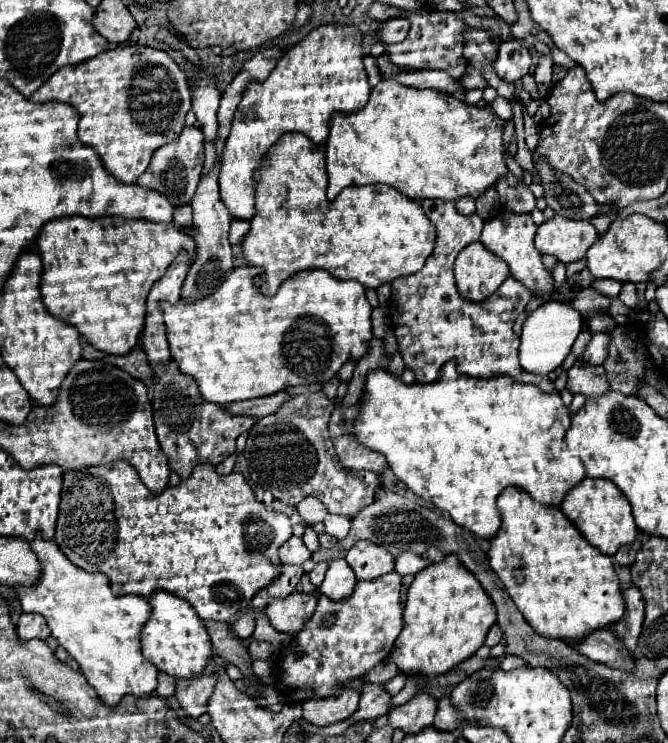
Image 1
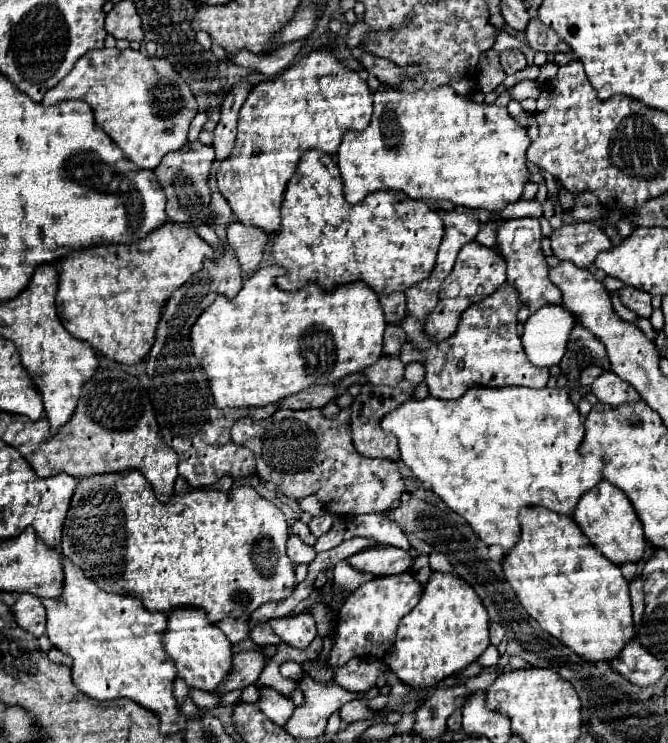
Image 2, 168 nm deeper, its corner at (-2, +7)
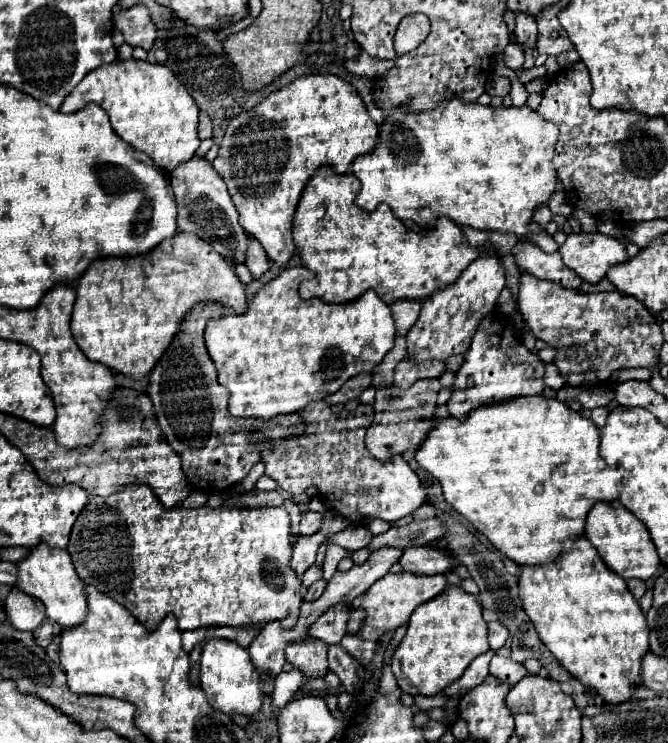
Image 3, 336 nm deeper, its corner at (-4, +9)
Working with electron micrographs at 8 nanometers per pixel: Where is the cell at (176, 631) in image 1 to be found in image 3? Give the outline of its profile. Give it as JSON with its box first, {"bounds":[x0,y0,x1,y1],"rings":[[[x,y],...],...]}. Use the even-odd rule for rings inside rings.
{"bounds":[200,640,264,716],"rings":[[[210,640],[206,642],[200,656],[200,688],[206,694],[208,704],[224,714],[252,716],[262,708],[264,692],[260,682],[260,672],[252,664],[248,650],[230,640]]]}

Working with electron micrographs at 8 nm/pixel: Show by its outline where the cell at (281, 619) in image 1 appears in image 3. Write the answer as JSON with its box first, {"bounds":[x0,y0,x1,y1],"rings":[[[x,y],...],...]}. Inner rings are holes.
{"bounds":[286,640,328,678],"rings":[[[304,640],[286,648],[286,660],[306,678],[324,678],[328,672],[326,644],[322,640]]]}

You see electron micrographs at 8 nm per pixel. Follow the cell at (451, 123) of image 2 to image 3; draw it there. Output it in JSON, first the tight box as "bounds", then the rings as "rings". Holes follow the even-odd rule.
{"bounds":[352,98,558,238],"rings":[[[454,98],[440,104],[436,110],[422,114],[406,114],[402,108],[392,108],[380,128],[378,146],[374,152],[360,156],[352,164],[352,174],[362,182],[356,204],[366,212],[376,210],[378,204],[388,204],[396,218],[412,220],[422,228],[432,228],[440,216],[446,216],[456,224],[474,230],[504,232],[516,234],[516,238],[528,238],[528,224],[532,222],[534,210],[538,206],[546,206],[556,190],[556,140],[558,128],[528,106],[490,108],[480,104],[464,104]]]}

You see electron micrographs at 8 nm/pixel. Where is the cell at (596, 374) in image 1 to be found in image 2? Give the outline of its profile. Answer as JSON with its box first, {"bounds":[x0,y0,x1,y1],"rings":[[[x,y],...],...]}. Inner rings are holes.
{"bounds":[592,372,638,406],"rings":[[[602,372],[594,382],[592,382],[592,392],[596,398],[604,404],[610,406],[620,406],[638,400],[638,392],[624,380],[620,380],[614,372]]]}

